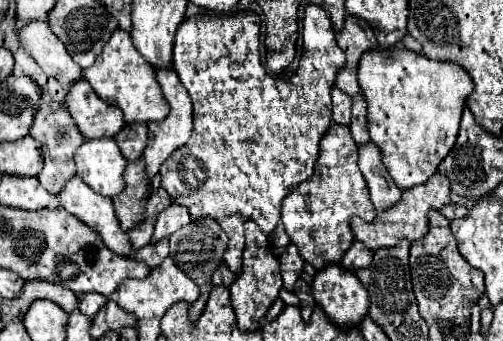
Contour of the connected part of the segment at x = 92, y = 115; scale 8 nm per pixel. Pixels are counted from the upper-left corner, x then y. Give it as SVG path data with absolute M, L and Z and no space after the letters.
M84 78L72 82L64 106L84 138L112 138L124 126L122 110L98 98Z

